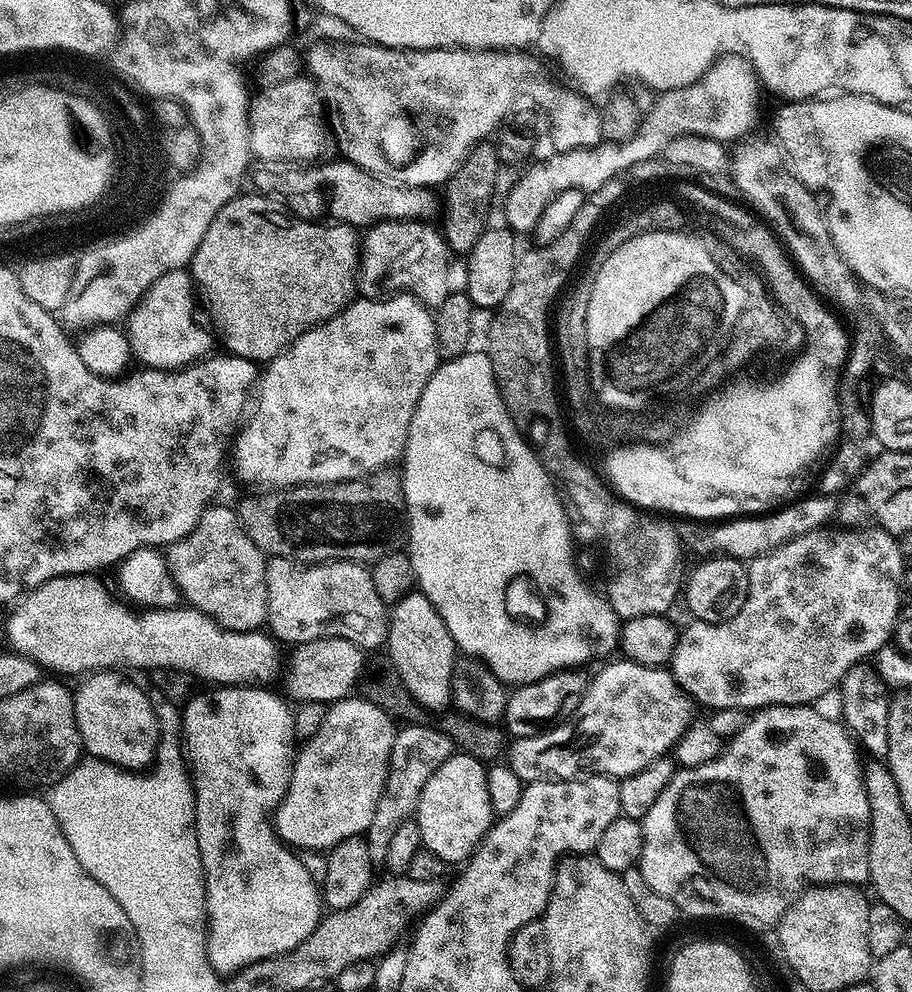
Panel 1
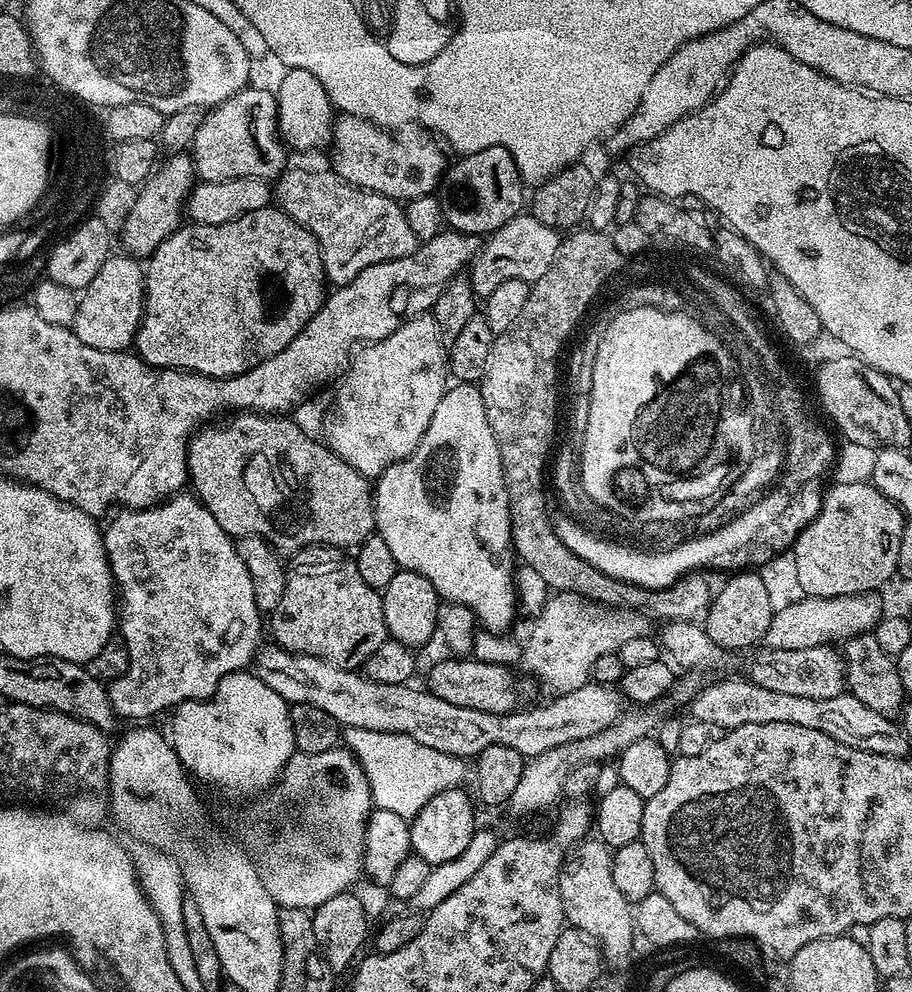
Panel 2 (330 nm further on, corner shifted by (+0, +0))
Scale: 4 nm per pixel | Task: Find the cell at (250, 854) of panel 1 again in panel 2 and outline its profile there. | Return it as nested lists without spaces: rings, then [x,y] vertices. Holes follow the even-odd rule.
[[[255,671],[231,672],[218,682],[216,692],[209,700],[184,700],[176,705],[171,713],[172,748],[185,769],[197,781],[205,780],[206,783],[213,784],[232,796],[255,798],[267,792],[279,780],[281,771],[293,754],[289,707],[282,697],[270,690],[270,686],[266,686],[266,682],[257,678]]]

